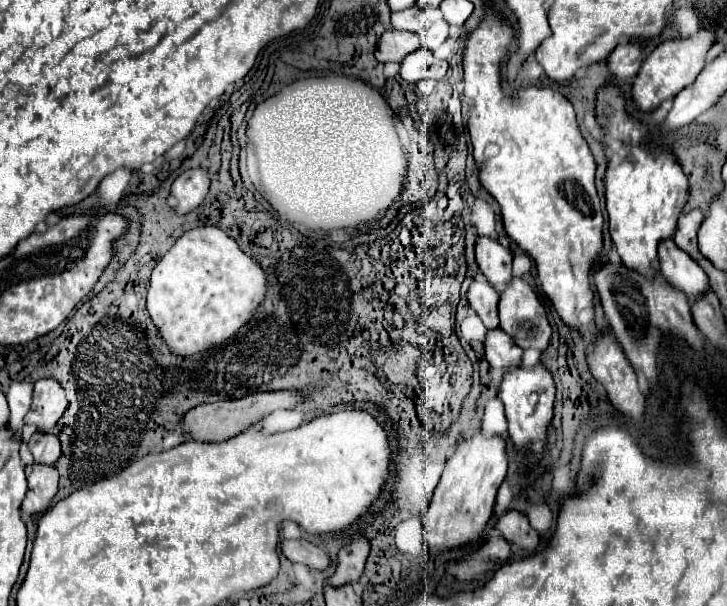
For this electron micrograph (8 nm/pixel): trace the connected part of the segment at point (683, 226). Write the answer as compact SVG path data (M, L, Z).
M690 210L688 214L682 214L678 218L678 226L676 226L676 232L674 232L674 240L676 240L676 244L682 250L686 250L688 254L692 254L692 258L696 262L700 262L704 268L710 270L710 262L704 260L704 256L700 254L698 244L696 244L696 234L698 234L698 226L702 224L702 218L704 218L704 214L700 210Z

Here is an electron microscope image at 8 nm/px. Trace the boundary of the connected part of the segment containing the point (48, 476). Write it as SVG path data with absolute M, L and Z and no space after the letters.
M32 464L28 470L28 492L22 502L22 514L44 512L58 492L58 470L48 464Z

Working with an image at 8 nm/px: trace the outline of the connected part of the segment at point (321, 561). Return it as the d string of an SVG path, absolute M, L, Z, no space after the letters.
M282 540L280 550L288 560L306 564L310 568L324 570L330 564L328 554L322 548L318 548L316 544L308 542L308 540Z

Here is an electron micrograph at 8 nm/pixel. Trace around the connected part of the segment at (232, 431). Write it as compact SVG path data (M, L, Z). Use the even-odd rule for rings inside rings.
M252 394L250 398L242 398L242 400L222 400L222 402L214 402L214 404L196 406L186 412L186 416L182 418L180 424L184 426L186 436L192 440L222 442L222 440L228 440L228 438L248 430L254 422L262 420L270 412L274 412L278 408L294 408L298 402L302 402L300 394Z

